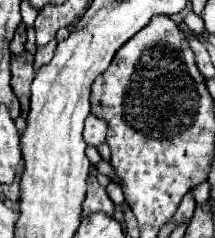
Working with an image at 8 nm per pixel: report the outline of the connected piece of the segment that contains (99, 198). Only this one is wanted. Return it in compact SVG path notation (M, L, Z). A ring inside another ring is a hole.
M90 176L90 180L88 180L88 192L86 192L86 198L82 204L84 216L88 216L92 212L106 212L106 214L114 212L114 202L106 194L106 188L100 186L94 176Z

